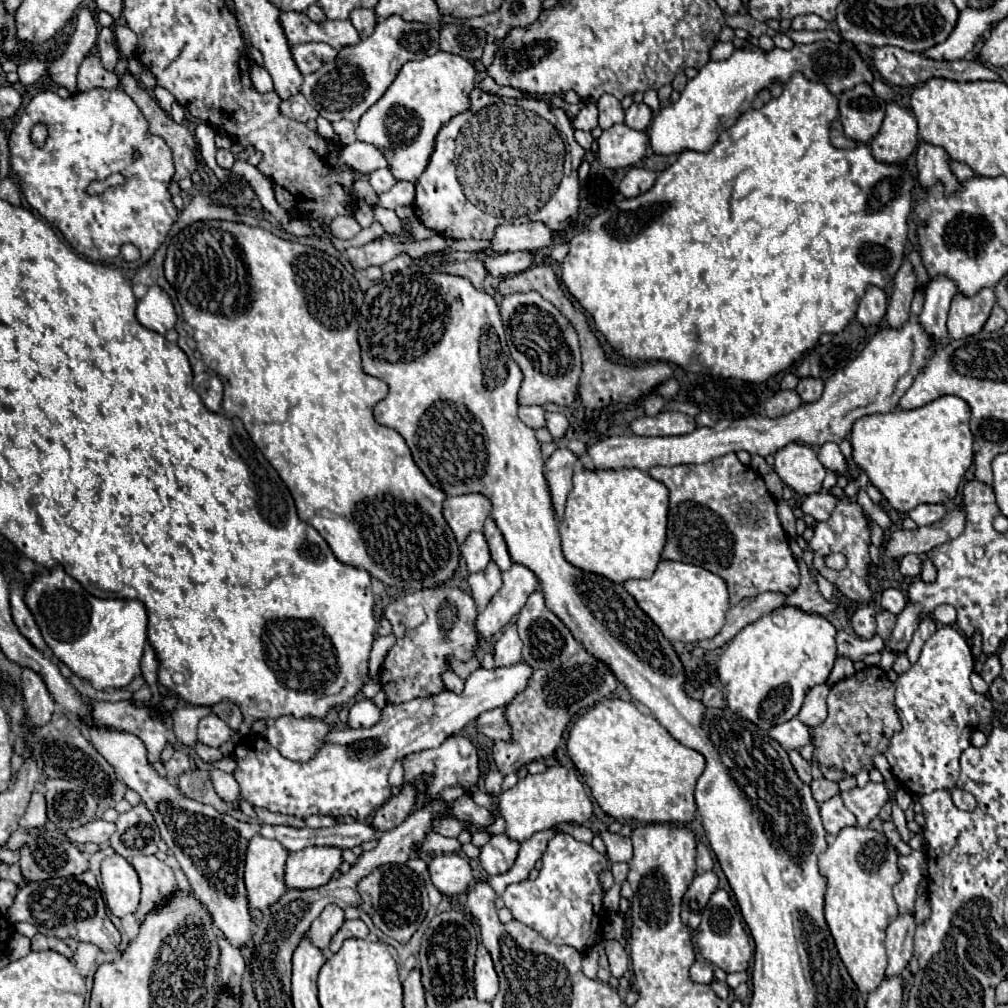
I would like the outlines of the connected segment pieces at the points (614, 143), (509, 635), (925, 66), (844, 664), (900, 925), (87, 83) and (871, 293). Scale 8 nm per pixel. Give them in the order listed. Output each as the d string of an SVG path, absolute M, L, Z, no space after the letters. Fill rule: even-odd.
M615 124L599 136L597 144L599 162L605 168L617 170L641 162L647 150L647 134L625 124Z
M511 626L503 632L503 636L497 640L497 660L495 666L513 666L521 660L521 640L517 636L517 628Z
M881 46L881 48L873 48L873 66L877 68L877 72L881 74L881 78L889 84L897 84L897 86L917 86L927 82L929 78L949 78L949 80L957 80L957 82L973 82L973 80L1001 80L1001 76L987 68L985 64L977 62L977 60L931 60L925 54L919 52L907 52L903 48L897 46Z
M837 658L837 662L835 662L833 670L831 670L829 678L827 678L827 684L829 684L829 686L833 686L835 682L839 682L839 680L843 680L843 678L851 676L853 672L855 672L855 666L853 666L853 662L851 662L849 658Z
M899 914L887 928L887 978L901 976L907 968L907 962L913 954L913 934L915 934L915 918L911 914Z
M87 54L85 60L79 66L77 74L77 90L87 92L93 88L115 88L119 84L119 78L113 72L107 72L103 64L99 62L97 54Z
M871 286L865 296L861 298L859 302L859 308L857 308L857 322L861 326L875 326L881 322L881 318L885 316L885 310L887 310L887 298L885 298L885 292L881 288L875 288Z

